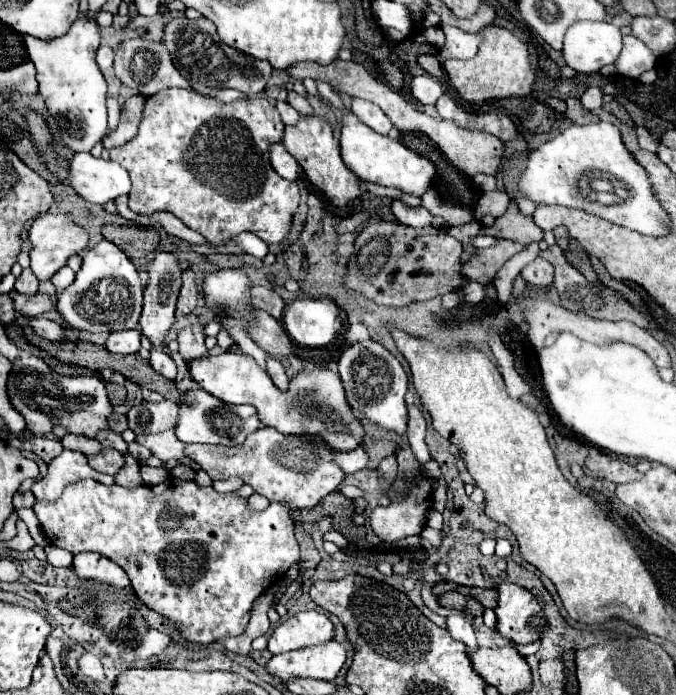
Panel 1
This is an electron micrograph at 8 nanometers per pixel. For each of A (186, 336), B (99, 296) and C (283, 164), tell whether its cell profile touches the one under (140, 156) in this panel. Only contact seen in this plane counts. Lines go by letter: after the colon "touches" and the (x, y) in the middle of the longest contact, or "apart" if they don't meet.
A: apart
B: apart
C: touches (273, 167)

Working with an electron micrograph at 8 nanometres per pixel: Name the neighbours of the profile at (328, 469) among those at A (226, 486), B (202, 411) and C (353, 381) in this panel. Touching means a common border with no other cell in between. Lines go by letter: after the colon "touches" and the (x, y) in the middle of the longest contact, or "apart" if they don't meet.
A: touches (229, 478)
B: touches (225, 445)
C: apart

